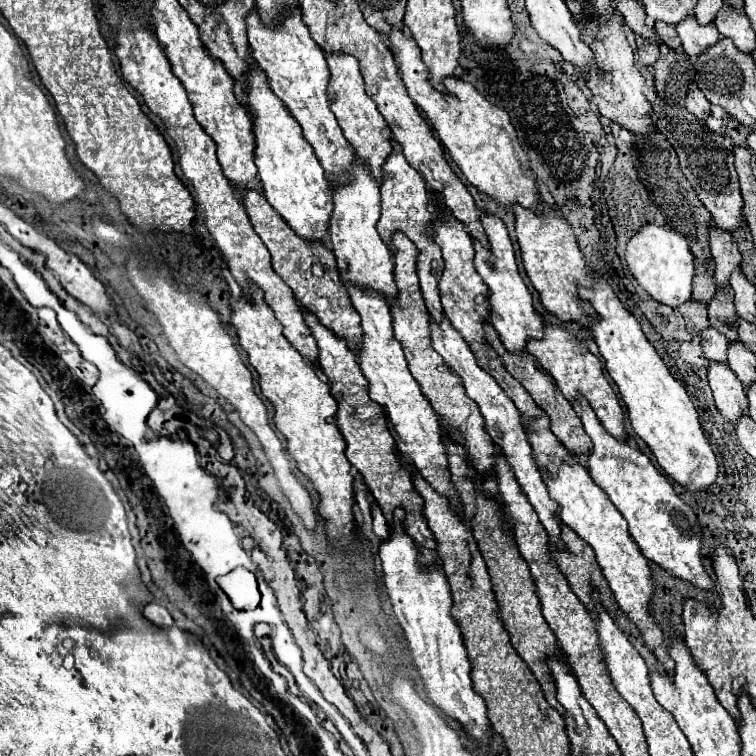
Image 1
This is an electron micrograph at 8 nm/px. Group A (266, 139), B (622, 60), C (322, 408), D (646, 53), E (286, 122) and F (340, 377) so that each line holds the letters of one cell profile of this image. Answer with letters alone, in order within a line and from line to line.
A E
B
C
D
F

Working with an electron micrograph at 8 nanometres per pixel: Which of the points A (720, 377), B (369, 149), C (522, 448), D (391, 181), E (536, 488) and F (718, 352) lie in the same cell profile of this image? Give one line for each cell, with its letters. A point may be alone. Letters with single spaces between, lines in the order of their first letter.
A
B
C E
D
F

